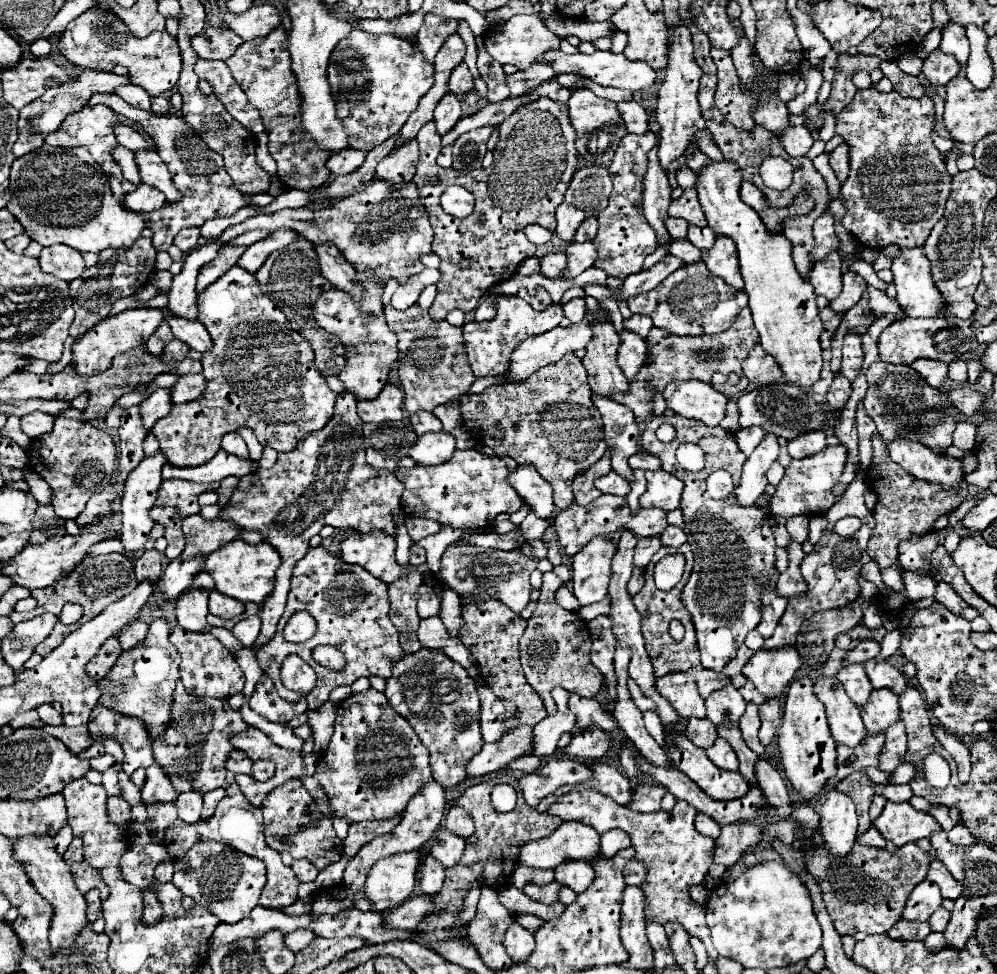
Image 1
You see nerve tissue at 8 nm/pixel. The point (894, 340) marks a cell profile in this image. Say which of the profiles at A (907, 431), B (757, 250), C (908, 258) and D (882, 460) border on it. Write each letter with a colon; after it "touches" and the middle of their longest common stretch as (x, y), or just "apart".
A: touches (894, 363)
B: apart
C: touches (926, 317)
D: apart

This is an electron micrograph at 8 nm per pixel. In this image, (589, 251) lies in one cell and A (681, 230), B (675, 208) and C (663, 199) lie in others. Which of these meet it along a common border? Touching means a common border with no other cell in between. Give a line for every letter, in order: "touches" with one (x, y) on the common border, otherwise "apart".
A: apart
B: apart
C: apart

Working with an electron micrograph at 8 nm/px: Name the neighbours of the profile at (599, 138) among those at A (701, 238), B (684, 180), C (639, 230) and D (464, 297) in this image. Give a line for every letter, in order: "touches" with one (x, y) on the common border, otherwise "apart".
A: apart
B: apart
C: touches (616, 149)
D: touches (573, 130)

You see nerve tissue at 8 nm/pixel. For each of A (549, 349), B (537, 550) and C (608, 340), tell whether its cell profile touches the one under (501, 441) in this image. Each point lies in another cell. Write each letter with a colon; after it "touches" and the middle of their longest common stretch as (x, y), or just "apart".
A: touches (542, 367)
B: apart
C: touches (586, 376)

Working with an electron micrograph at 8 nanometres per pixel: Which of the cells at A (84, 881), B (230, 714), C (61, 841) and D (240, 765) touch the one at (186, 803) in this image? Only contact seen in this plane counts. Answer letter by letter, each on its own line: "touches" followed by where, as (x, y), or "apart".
A: apart
B: touches (186, 791)
C: apart
D: apart

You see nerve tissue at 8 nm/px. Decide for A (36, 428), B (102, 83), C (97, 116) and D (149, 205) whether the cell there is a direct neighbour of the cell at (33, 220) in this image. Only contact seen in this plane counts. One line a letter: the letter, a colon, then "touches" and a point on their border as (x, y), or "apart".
A: apart
B: touches (30, 151)
C: touches (87, 151)
D: touches (131, 209)

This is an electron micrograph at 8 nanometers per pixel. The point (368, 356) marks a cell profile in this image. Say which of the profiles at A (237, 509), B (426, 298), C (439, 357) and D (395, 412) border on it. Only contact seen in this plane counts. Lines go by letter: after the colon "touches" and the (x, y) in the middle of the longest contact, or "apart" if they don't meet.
A: touches (352, 393)
B: apart
C: touches (391, 331)
D: touches (374, 397)

